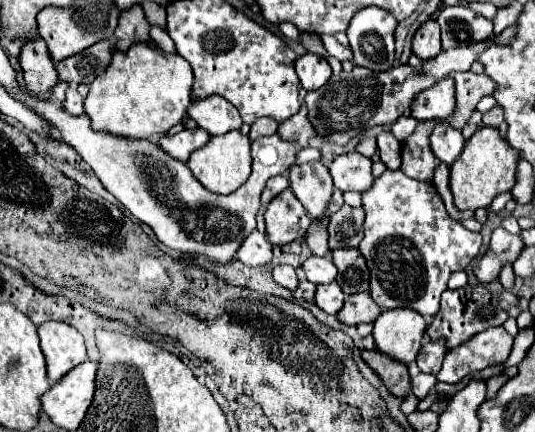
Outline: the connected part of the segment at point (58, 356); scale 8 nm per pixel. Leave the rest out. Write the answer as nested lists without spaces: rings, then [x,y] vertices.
[[[46,321],[38,327],[38,337],[50,383],[56,383],[56,379],[86,359],[84,337],[68,323]]]

